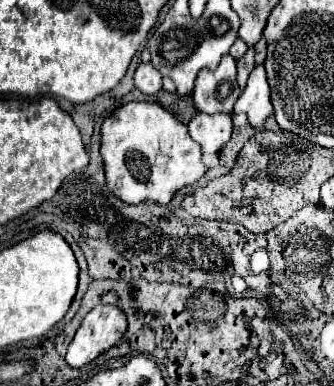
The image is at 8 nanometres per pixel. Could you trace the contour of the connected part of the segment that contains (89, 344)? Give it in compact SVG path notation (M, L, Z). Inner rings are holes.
M96 305L80 323L74 341L68 347L66 363L80 369L98 355L114 347L128 329L128 319L114 305Z

